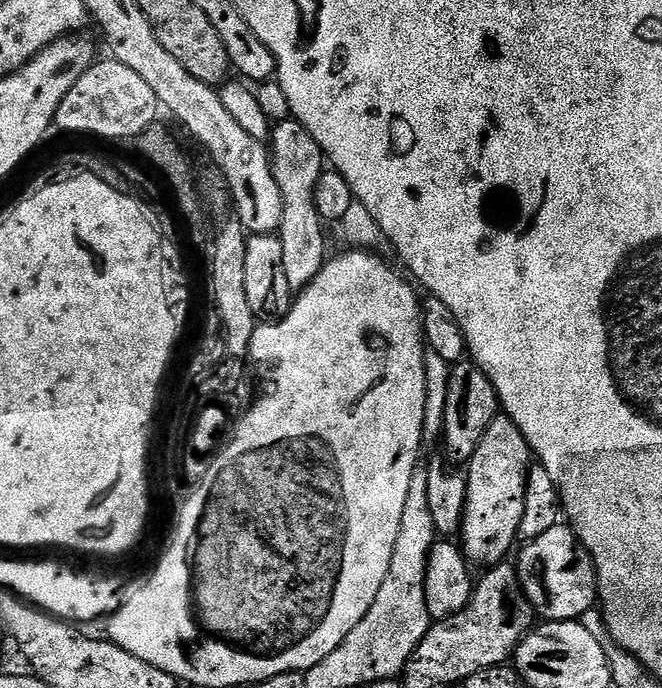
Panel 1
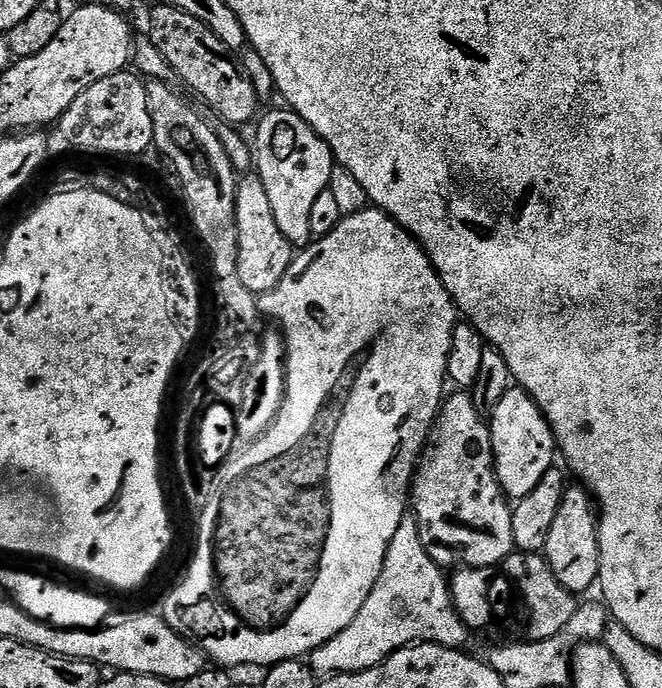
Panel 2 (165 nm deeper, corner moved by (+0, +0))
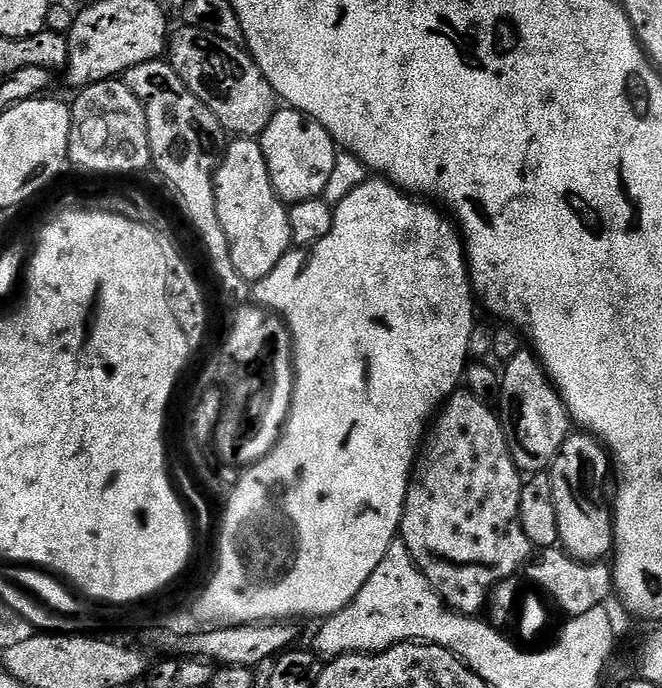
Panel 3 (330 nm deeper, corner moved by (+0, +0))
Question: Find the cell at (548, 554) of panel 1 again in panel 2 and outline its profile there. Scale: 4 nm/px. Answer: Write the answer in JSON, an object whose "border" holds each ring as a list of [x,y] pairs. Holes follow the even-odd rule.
{"border":[[[565,487],[562,506],[558,506],[558,515],[550,525],[550,534],[546,534],[546,546],[542,555],[554,578],[558,578],[558,582],[562,582],[568,592],[581,594],[600,579],[600,543],[597,517],[593,509],[592,512],[588,509],[589,497],[583,487],[575,487]]]}

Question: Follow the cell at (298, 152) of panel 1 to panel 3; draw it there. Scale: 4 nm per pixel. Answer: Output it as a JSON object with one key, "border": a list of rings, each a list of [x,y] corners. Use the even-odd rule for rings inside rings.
{"border":[[[284,106],[270,118],[266,130],[258,139],[266,158],[270,182],[285,205],[323,197],[326,182],[330,180],[330,173],[334,170],[338,145],[320,123],[311,120],[297,108]]]}

